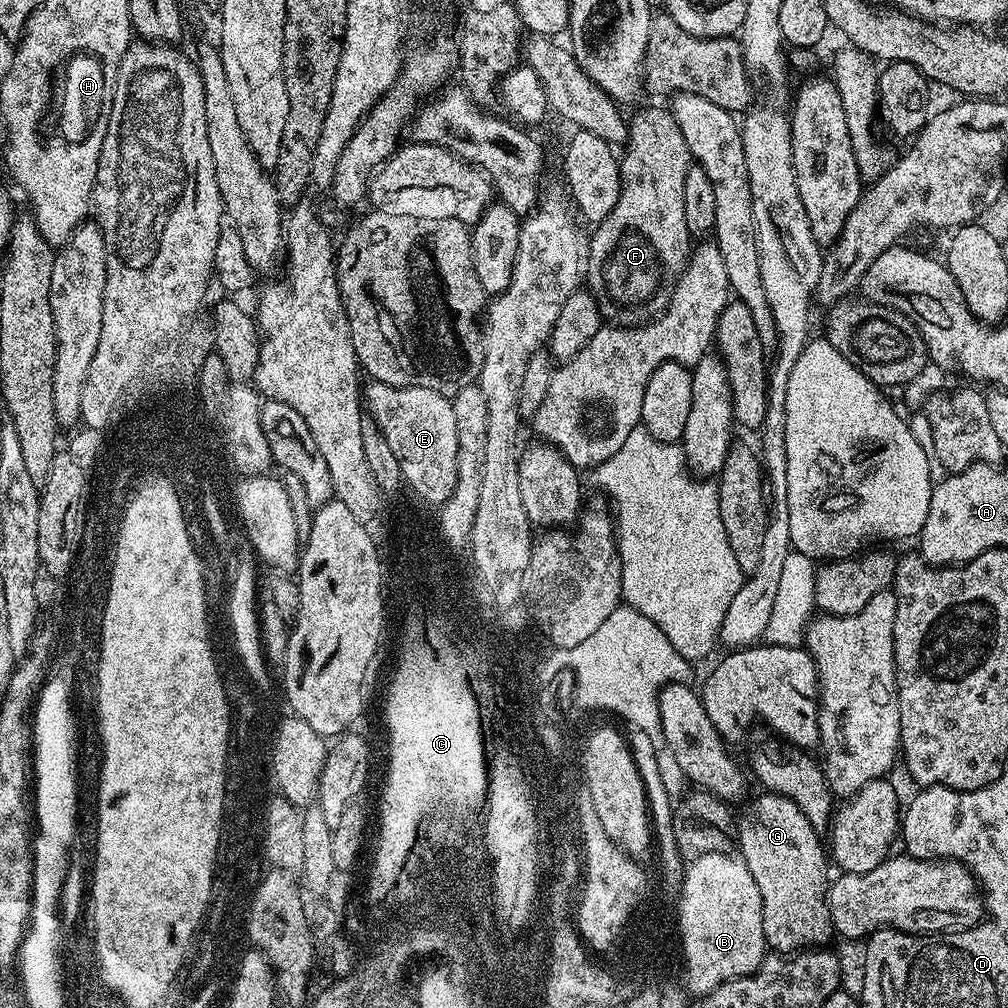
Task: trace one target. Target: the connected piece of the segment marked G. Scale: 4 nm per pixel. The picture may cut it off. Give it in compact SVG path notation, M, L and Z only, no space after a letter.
M765 791L764 796L760 796L757 800L752 800L748 804L748 809L738 816L738 854L746 862L746 866L750 870L750 874L754 874L754 882L758 886L758 894L762 894L762 930L764 931L764 943L769 949L775 950L780 954L791 954L801 950L815 950L821 946L827 945L828 939L833 939L834 929L832 927L832 919L830 918L830 910L828 909L828 886L830 883L830 875L828 876L828 868L830 869L830 860L826 855L826 848L820 845L821 833L812 825L810 818L806 818L806 814L802 814L802 810L798 810L798 806L790 798L781 796L779 792Z

